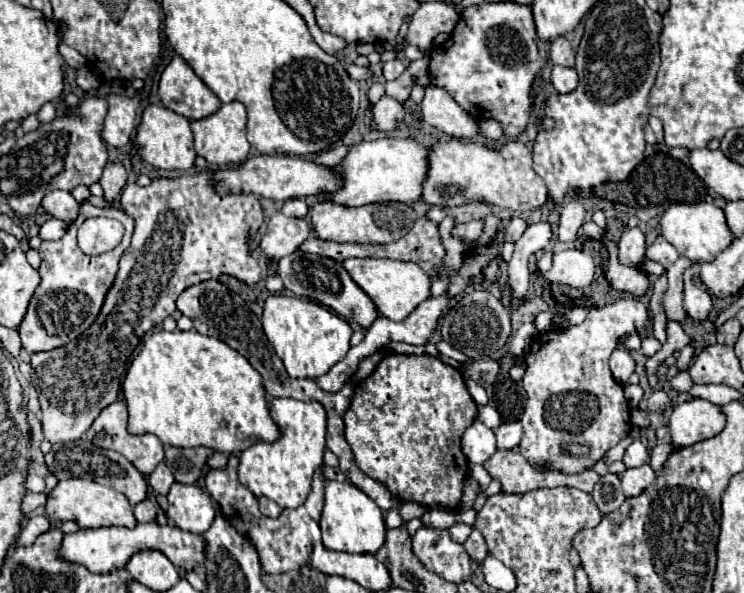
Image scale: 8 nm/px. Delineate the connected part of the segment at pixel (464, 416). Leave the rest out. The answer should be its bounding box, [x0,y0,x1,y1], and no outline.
[344,355,476,509]

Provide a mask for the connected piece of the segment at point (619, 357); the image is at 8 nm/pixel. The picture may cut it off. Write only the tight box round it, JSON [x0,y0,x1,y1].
[610,347,636,385]

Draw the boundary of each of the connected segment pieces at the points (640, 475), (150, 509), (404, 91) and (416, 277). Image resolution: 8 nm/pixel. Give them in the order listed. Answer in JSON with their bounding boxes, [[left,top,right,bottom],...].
[[620,463,656,497],[134,499,156,523],[386,71,414,103],[342,259,430,321]]

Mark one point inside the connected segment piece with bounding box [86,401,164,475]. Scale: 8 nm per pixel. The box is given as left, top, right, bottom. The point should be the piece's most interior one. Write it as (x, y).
(109, 431)

